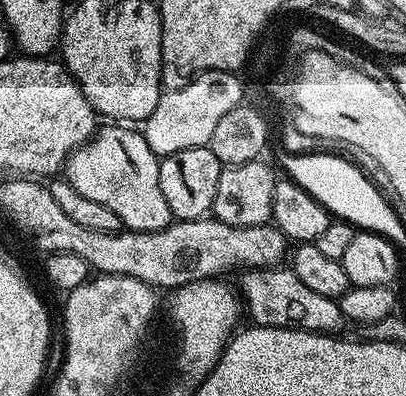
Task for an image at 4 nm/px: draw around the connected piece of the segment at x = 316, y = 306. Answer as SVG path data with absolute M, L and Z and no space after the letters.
M287 266L254 267L243 272L240 279L239 298L242 300L243 310L257 327L296 327L300 331L317 331L320 335L339 332L340 323L345 322L344 314L340 311L339 302L330 297L322 297L322 293L314 293Z

